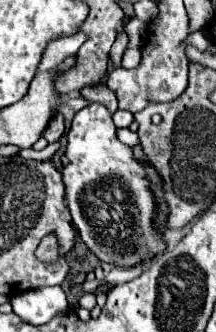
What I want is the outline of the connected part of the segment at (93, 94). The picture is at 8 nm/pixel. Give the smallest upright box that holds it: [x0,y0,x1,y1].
[86,84,118,114]

